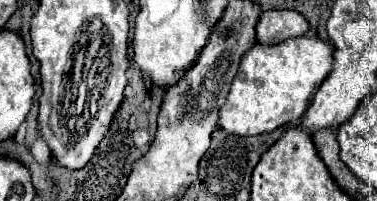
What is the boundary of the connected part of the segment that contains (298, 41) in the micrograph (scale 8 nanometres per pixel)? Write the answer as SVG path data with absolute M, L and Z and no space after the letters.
M319 36L289 38L275 46L255 44L243 54L227 102L219 110L219 126L237 136L257 136L297 122L321 82L331 74L333 52L333 42Z

